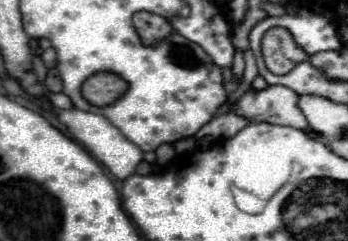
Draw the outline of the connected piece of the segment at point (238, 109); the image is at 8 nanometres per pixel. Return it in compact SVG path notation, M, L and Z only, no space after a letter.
M267 86L259 92L249 88L249 92L245 92L233 104L233 112L247 118L249 122L267 122L299 128L313 138L315 132L309 130L307 118L303 118L297 102L299 94L295 94L295 90L287 86Z

